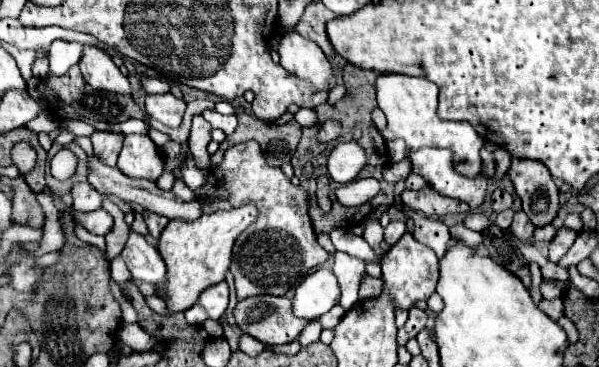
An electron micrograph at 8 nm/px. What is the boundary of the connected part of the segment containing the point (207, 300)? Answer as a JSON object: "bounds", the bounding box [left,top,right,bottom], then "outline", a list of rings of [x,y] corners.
{"bounds":[199,282,229,320],"outline":[[[219,282],[219,284],[213,284],[209,286],[201,296],[199,296],[199,304],[207,310],[209,318],[213,320],[219,320],[223,316],[223,312],[227,310],[227,304],[229,304],[229,288],[227,288],[227,282]]]}

